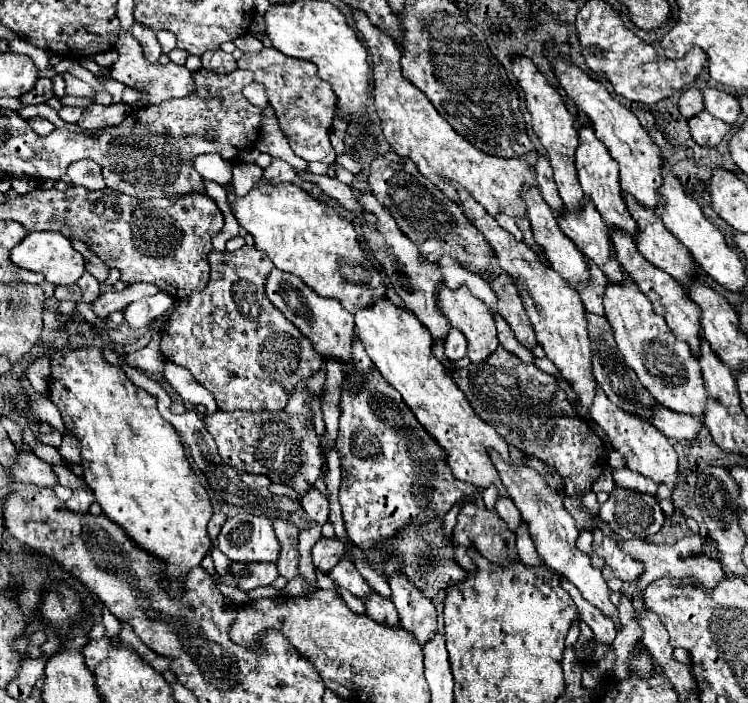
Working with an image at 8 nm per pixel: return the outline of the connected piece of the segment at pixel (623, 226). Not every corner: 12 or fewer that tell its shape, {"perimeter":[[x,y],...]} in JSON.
{"perimeter":[[590,125],[580,129],[576,171],[610,227],[636,237],[618,163]]}

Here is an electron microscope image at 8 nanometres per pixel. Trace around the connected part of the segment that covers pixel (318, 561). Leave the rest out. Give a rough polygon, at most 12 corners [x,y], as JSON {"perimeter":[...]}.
{"perimeter":[[320,537],[312,547],[318,569],[330,571],[354,555],[338,537]]}

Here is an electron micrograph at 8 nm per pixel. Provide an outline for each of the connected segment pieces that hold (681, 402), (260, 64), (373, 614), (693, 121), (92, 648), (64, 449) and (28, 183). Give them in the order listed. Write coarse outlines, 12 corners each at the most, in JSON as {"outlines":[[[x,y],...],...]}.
{"outlines":[[[608,283],[604,309],[640,383],[702,417],[698,359],[636,283]],[[278,49],[240,69],[266,87],[282,133],[304,161],[334,163],[336,95],[316,67]],[[376,591],[366,599],[366,615],[380,625],[400,627],[390,599]],[[708,111],[690,117],[692,139],[716,147],[732,129]],[[88,641],[82,649],[84,663],[94,671],[106,659],[110,641]],[[64,433],[60,455],[70,463],[72,473],[80,471],[80,445],[72,433]],[[14,177],[12,189],[18,195],[34,191],[36,183],[30,177]]]}

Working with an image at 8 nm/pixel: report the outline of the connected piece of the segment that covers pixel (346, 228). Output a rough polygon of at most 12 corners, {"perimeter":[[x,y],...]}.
{"perimeter":[[292,183],[228,201],[276,269],[350,313],[386,297],[352,223]]}

